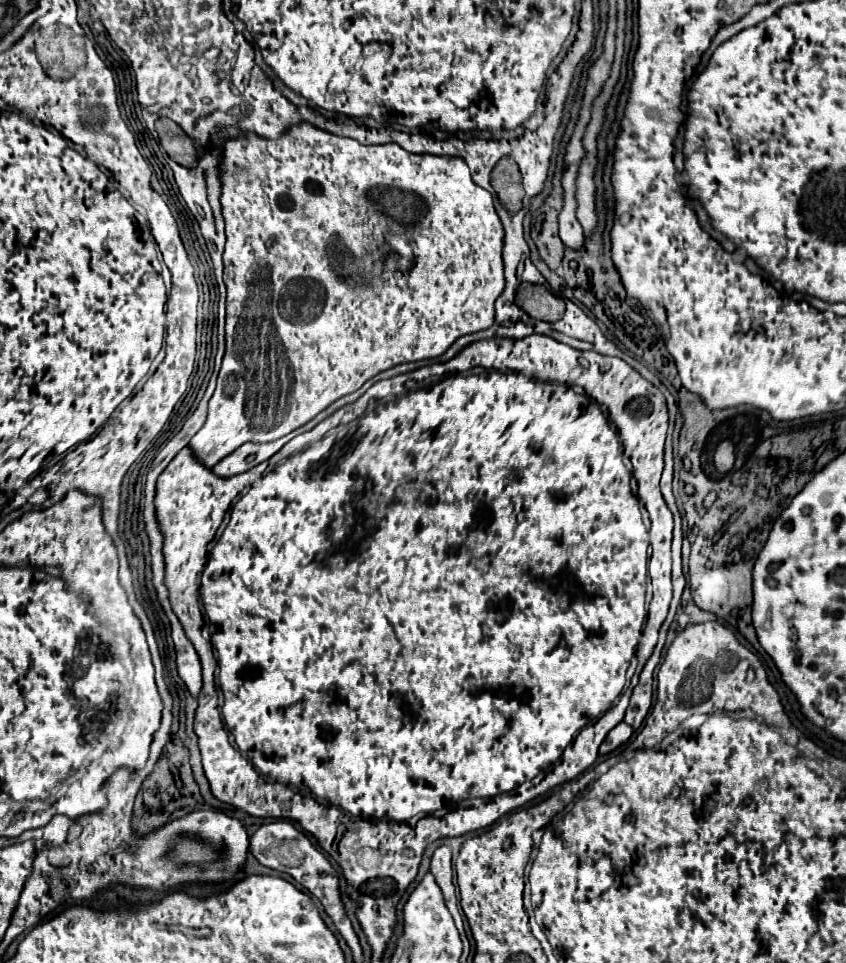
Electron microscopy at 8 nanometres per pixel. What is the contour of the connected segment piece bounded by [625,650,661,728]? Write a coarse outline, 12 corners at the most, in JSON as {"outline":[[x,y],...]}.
{"outline":[[661,650],[647,660],[633,688],[625,722],[639,728],[653,702],[653,670]]}

